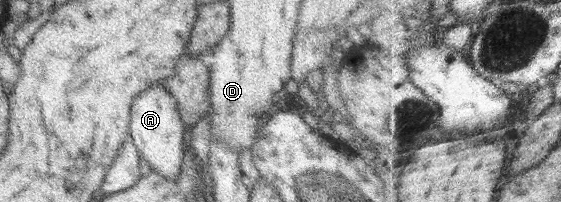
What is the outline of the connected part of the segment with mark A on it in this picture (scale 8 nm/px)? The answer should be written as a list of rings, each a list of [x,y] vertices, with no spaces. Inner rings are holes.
[[[158,81],[156,85],[145,89],[133,98],[130,105],[129,124],[127,132],[139,158],[160,177],[177,179],[183,162],[184,124],[179,119],[177,105],[171,95]]]

